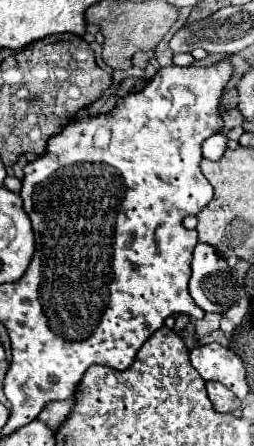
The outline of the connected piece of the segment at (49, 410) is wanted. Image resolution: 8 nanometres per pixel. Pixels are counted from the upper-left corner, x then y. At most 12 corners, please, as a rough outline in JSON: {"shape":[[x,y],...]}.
{"shape":[[72,400],[50,402],[38,416],[52,430],[64,422]]}

